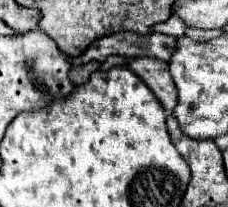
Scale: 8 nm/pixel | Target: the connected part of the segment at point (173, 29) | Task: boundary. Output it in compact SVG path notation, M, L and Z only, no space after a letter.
M171 16L167 22L151 26L151 32L161 32L161 34L169 34L169 36L177 36L177 38L179 38L179 36L183 36L183 32L185 32L185 24L183 24L179 18Z

